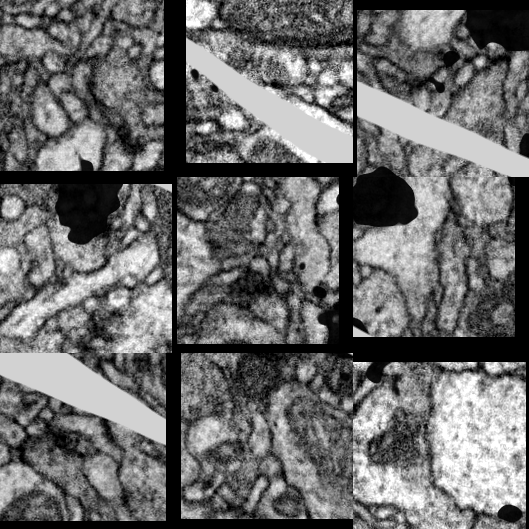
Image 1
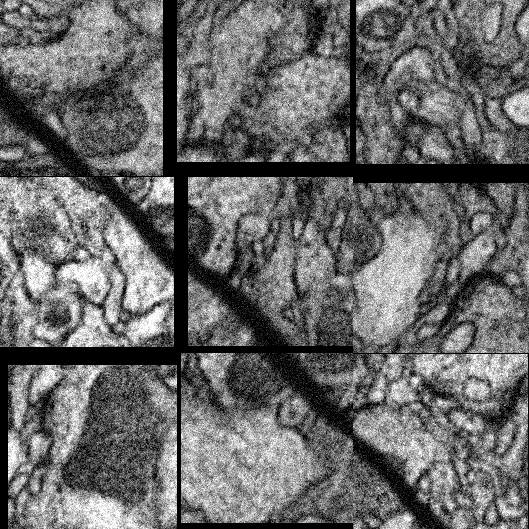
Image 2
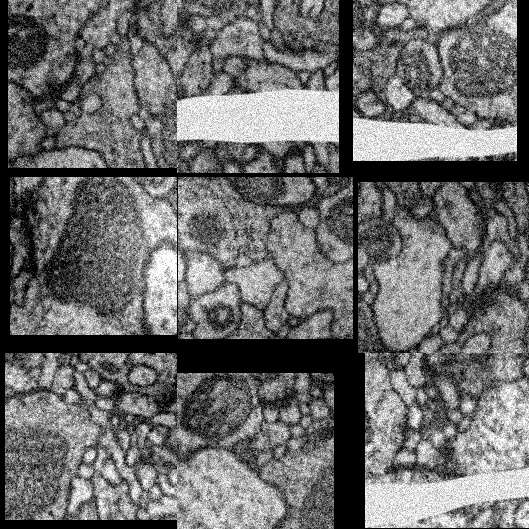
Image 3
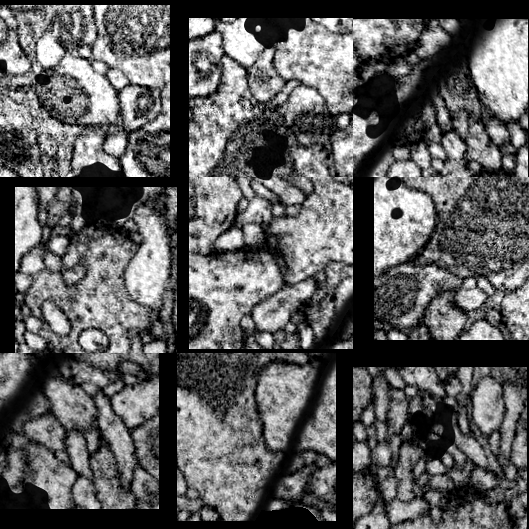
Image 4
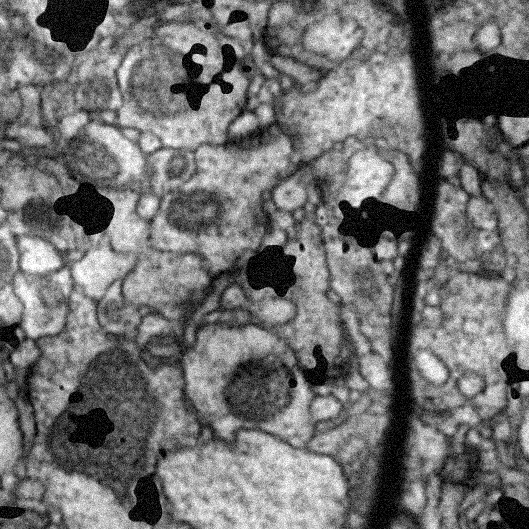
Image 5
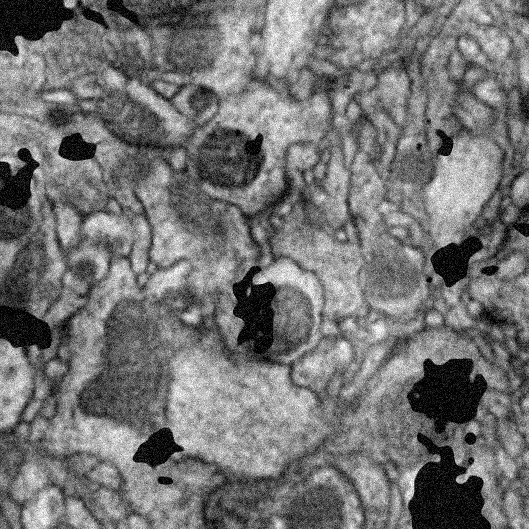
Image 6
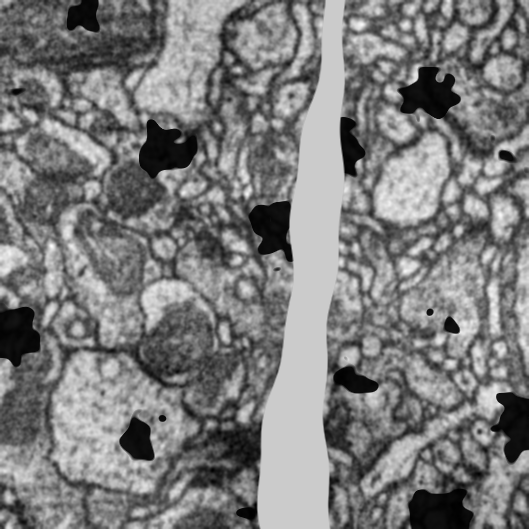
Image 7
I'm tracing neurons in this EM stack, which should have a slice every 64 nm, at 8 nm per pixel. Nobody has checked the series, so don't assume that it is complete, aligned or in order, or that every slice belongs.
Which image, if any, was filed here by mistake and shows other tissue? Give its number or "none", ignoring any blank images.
none

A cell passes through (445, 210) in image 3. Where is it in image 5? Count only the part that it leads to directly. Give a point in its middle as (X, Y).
(451, 224)

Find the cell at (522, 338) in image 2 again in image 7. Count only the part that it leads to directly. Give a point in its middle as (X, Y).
(448, 297)

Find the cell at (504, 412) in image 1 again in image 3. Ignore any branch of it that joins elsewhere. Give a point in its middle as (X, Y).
(189, 510)

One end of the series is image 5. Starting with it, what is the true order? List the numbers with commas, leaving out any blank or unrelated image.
5, 4, 3, 2, 6, 7, 1

